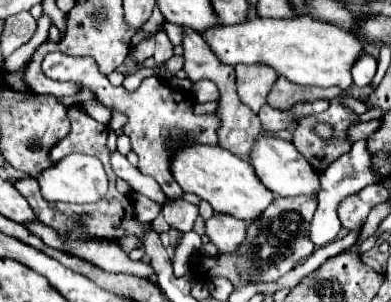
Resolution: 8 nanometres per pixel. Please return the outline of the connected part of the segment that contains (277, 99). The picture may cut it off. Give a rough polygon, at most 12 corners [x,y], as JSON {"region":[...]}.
{"region":[[278,77],[268,103],[290,109],[300,101],[334,99],[338,87],[300,87]]}

